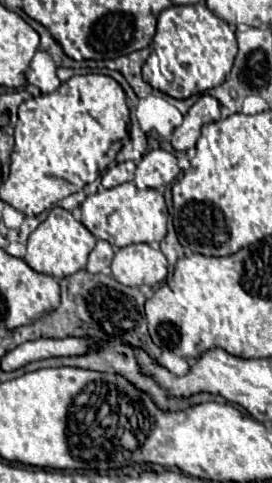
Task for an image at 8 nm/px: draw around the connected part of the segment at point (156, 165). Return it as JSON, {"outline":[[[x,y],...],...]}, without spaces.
{"outline":[[[151,150],[147,152],[135,170],[135,186],[137,188],[161,188],[175,180],[181,172],[177,158],[167,150]]]}

